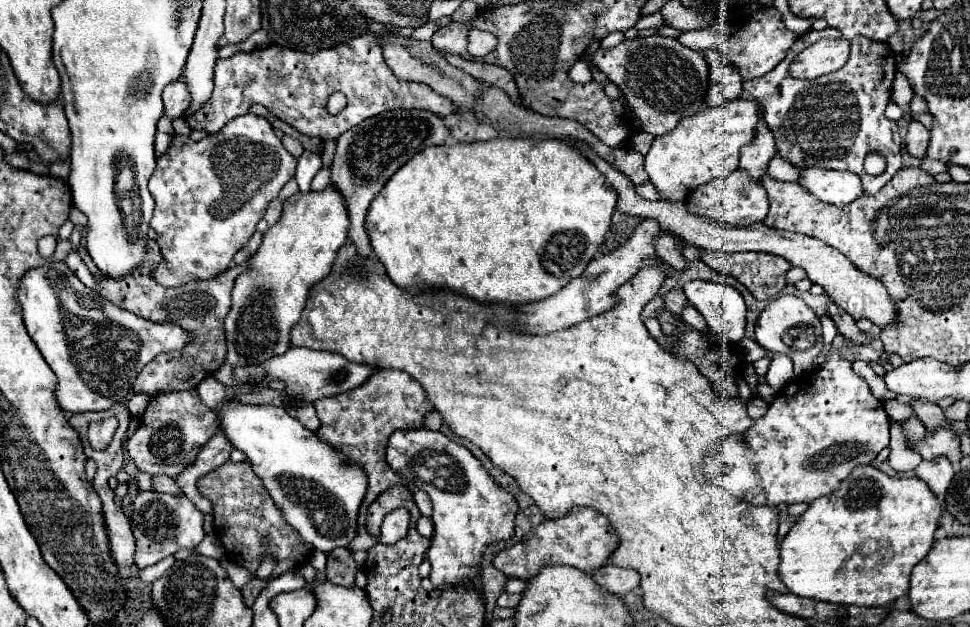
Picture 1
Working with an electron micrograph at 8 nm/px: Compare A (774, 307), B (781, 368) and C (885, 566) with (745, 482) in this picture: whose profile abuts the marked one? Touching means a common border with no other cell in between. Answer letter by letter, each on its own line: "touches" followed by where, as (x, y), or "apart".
A: touches (804, 373)
B: touches (787, 385)
C: touches (841, 481)

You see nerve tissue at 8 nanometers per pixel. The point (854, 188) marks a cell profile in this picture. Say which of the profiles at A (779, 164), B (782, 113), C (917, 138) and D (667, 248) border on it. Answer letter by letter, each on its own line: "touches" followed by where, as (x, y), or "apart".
A: touches (798, 174)
B: touches (837, 169)
C: apart
D: apart

